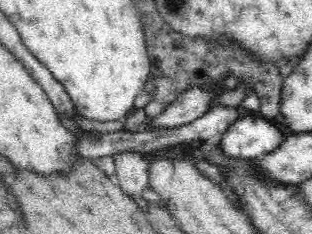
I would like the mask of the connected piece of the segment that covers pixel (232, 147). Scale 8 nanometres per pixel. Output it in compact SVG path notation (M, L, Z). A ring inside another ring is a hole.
M238 118L220 138L220 151L229 159L262 159L284 141L285 134L271 119Z

